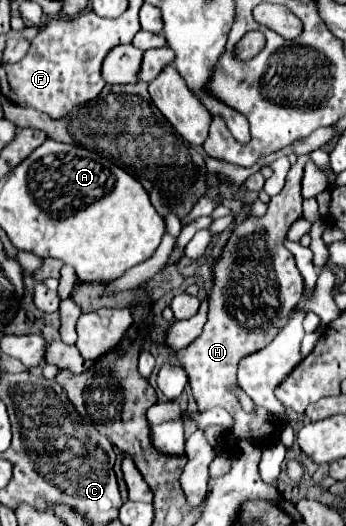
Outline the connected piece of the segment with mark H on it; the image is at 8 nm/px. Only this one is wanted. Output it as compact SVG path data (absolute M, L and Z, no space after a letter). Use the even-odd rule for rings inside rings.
M301 155L297 163L291 165L283 191L271 197L269 209L263 217L247 217L243 223L233 227L233 233L225 243L221 257L213 265L213 285L207 297L209 311L203 333L195 343L177 353L177 359L189 377L189 387L199 411L223 407L233 417L233 427L229 429L225 439L225 445L229 449L239 441L251 441L259 447L265 447L277 441L283 427L281 419L287 423L305 421L305 415L295 413L293 409L285 409L281 417L263 407L255 407L251 413L243 411L239 397L229 389L237 385L239 361L267 347L289 323L291 311L303 297L303 277L295 265L293 255L285 249L283 243L289 227L303 213L301 171L307 159L307 155Z

